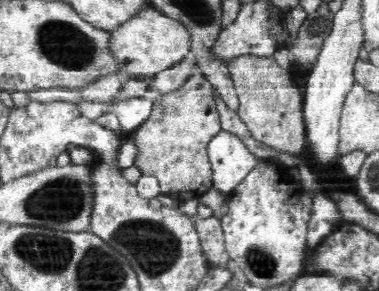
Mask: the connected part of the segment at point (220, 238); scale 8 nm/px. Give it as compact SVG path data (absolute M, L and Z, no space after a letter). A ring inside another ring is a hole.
M210 216L194 220L198 236L201 238L202 252L213 266L226 267L231 258L226 252L221 220Z

